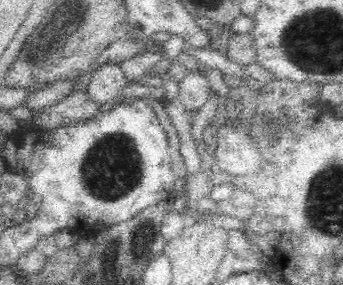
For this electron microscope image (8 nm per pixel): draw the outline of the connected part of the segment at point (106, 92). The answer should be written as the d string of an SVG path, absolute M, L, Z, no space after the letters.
M107 62L92 68L89 72L91 82L88 85L87 93L99 103L107 103L116 98L116 95L130 84L129 79L121 70L120 64Z

